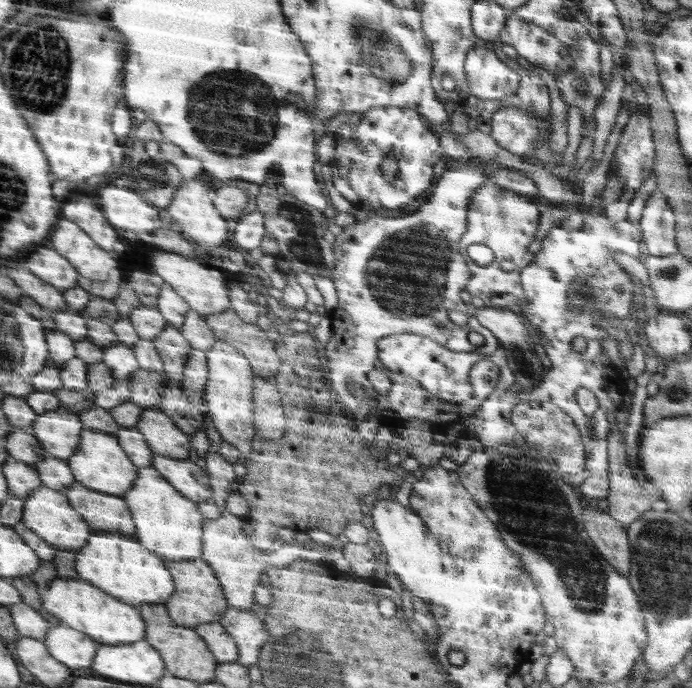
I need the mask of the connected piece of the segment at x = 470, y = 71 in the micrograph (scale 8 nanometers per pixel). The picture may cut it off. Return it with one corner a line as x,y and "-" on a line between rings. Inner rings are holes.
484,46
466,53
464,72
470,92
481,102
506,99
519,87
519,74
515,69

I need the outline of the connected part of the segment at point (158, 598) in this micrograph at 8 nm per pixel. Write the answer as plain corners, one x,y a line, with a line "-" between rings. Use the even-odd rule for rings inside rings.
92,532
86,546
76,551
75,561
77,578
131,605
164,604
174,592
172,573
166,569
164,559
142,546
134,536

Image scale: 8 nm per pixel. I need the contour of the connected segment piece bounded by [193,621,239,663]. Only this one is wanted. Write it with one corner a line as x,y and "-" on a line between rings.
208,622
193,627
209,645
219,663
236,663
239,660
237,642
220,622

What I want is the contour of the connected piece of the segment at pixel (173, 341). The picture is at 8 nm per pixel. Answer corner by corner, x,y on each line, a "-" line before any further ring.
166,326
158,337
152,340
156,351
163,360
164,376
173,379
178,384
183,382
186,360
190,356
192,345
184,338
184,335
173,326

